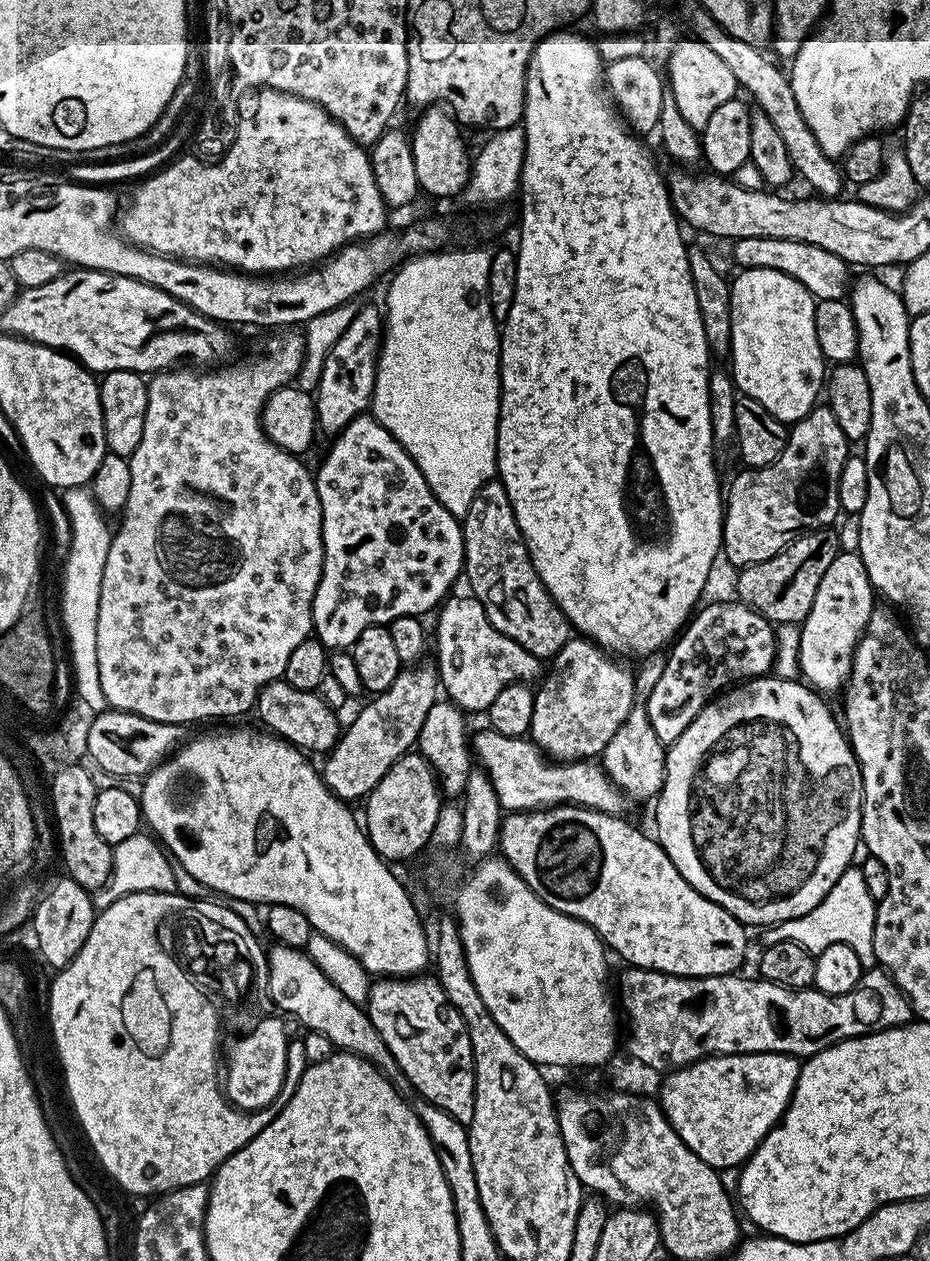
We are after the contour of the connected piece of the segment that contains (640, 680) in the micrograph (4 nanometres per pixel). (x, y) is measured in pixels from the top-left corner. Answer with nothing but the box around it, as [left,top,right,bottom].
[600,653,667,801]

